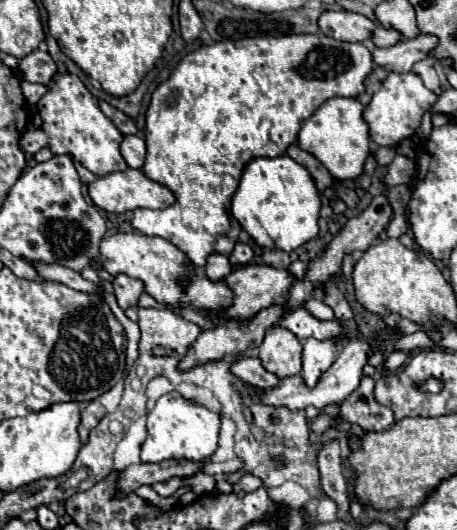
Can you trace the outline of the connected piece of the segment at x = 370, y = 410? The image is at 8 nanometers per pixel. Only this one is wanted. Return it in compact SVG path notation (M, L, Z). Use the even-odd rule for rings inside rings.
M364 376L360 380L360 386L342 402L338 418L350 424L358 424L366 432L388 430L396 422L394 412L390 408L376 404L372 396L372 388L374 388L374 380Z

